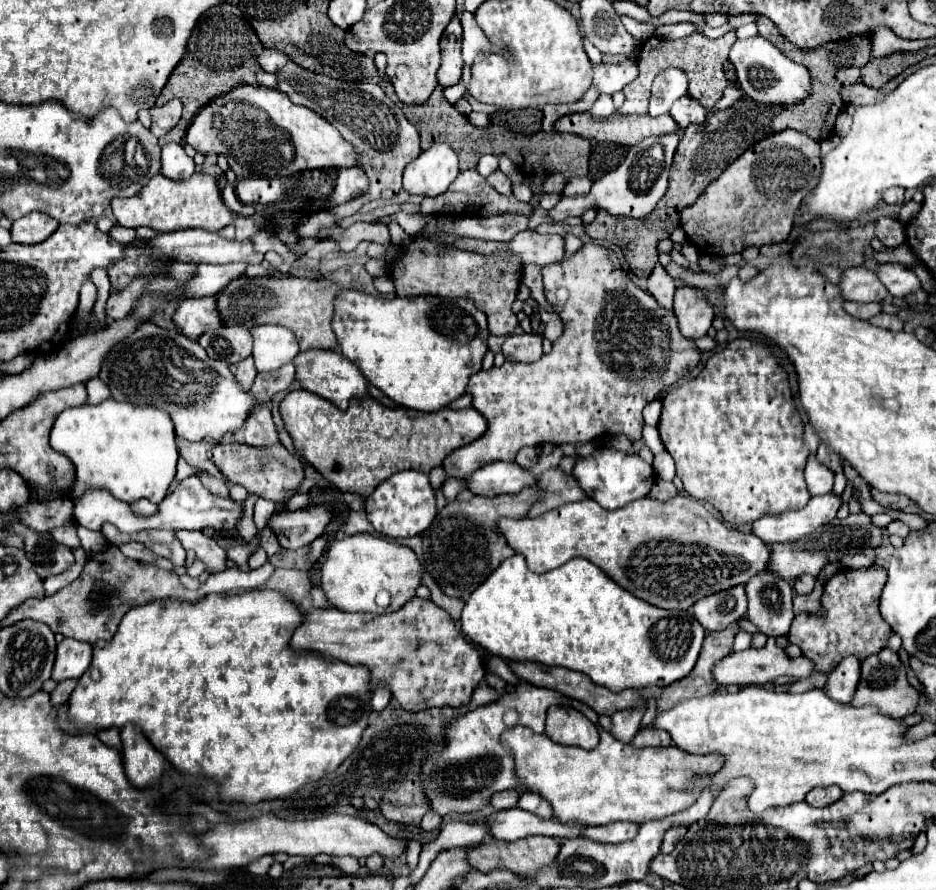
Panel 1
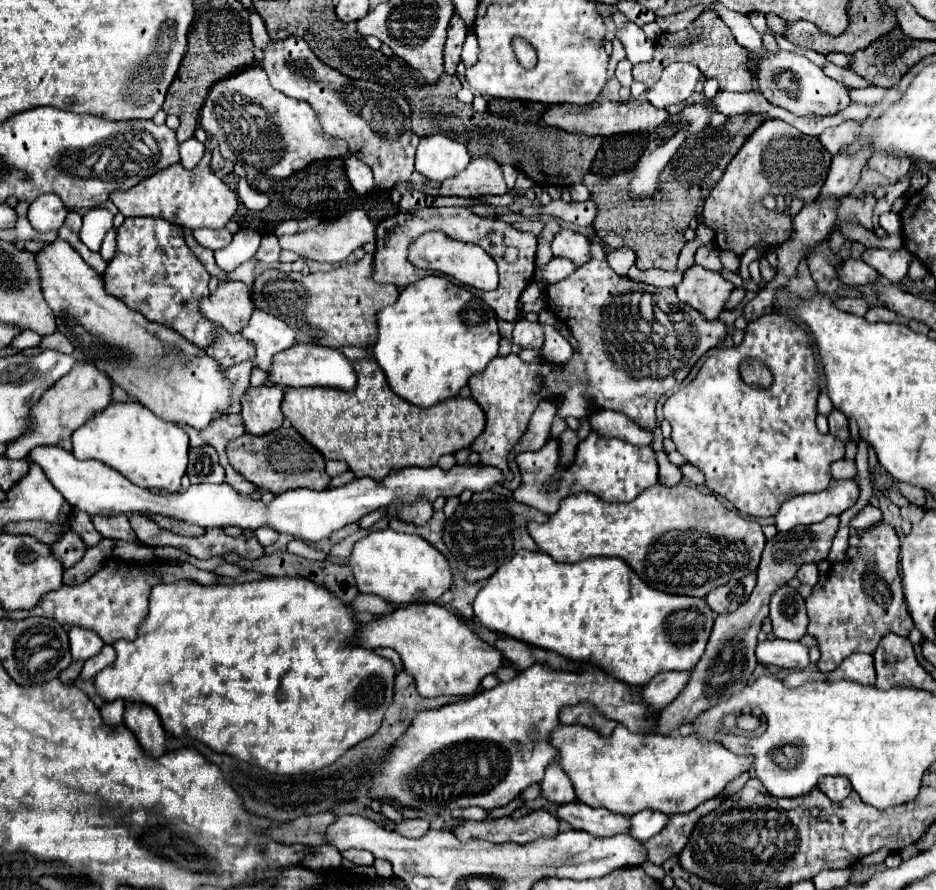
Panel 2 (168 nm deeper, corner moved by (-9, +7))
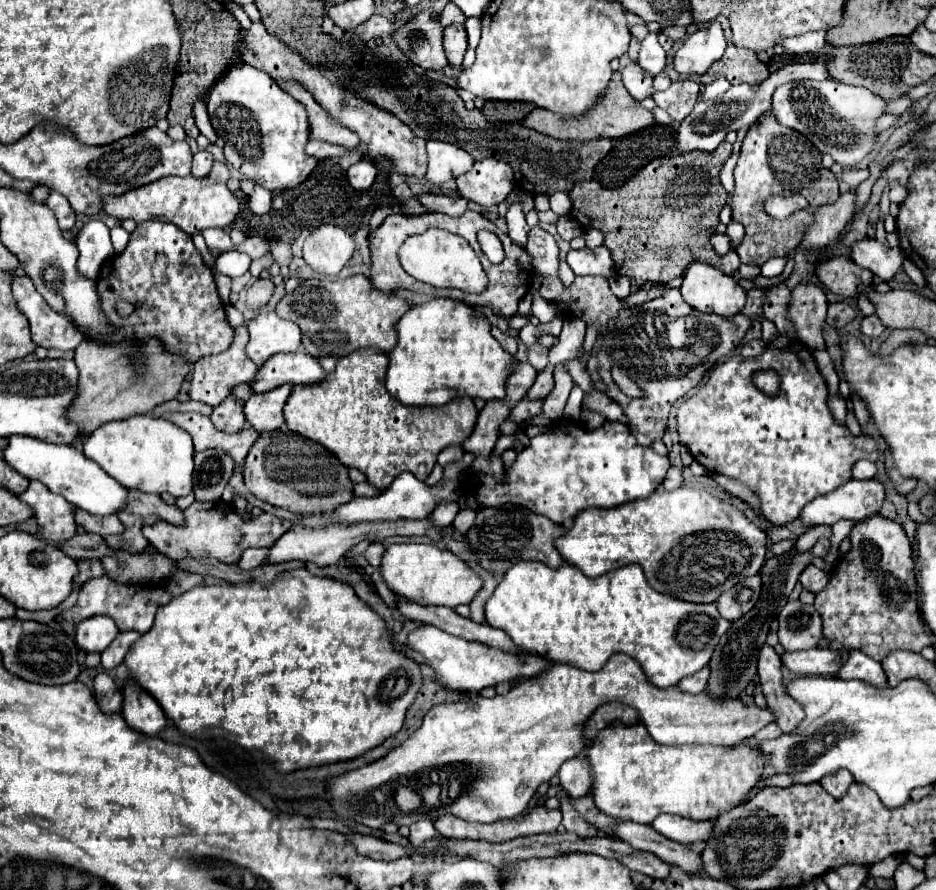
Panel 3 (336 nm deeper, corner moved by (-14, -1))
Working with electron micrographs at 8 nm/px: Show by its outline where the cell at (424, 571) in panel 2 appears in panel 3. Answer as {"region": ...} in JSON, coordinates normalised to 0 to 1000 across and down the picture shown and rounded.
{"region":[[[420,611],[407,625],[405,645],[424,670],[431,670],[450,681],[480,681],[501,679],[514,661],[514,649],[480,618],[469,618],[460,611]]]}

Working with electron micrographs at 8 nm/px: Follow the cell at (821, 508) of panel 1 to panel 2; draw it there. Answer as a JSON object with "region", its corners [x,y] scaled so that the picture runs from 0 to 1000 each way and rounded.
{"region":[[[889,539],[878,553],[848,557],[838,564],[827,580],[829,593],[833,598],[842,598],[855,589],[870,589],[882,584],[885,580],[897,580],[915,566],[917,555],[919,548],[915,539]]]}

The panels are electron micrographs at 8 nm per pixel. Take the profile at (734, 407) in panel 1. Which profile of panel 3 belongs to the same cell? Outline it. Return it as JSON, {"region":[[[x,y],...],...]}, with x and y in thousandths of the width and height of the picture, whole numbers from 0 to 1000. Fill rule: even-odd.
{"region":[[[822,387],[813,400],[781,400],[777,407],[768,409],[760,418],[755,431],[723,458],[723,488],[725,497],[757,530],[772,533],[800,548],[811,560],[813,578],[826,591],[839,591],[854,580],[862,564],[886,555],[909,539],[909,526],[916,517],[937,517],[937,501],[926,488],[911,490],[903,479],[896,481],[896,476],[888,472],[888,463],[884,458],[884,431],[871,409],[871,402],[858,387],[848,387],[847,391],[830,391],[828,387]],[[822,413],[834,422],[834,440],[826,447],[809,438],[802,429],[807,416]]]}

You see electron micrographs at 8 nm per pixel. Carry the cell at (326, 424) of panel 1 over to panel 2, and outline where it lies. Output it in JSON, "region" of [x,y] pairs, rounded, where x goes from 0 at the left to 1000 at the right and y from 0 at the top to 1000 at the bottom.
{"region":[[[393,400],[387,404],[376,407],[382,431],[374,440],[365,440],[361,436],[308,436],[301,449],[301,465],[312,474],[312,479],[333,499],[338,501],[348,517],[368,517],[372,519],[374,528],[380,533],[380,537],[400,537],[408,539],[419,528],[436,526],[436,524],[449,524],[457,526],[468,519],[472,510],[485,510],[494,503],[500,503],[517,483],[519,470],[515,458],[504,447],[481,447],[476,452],[468,452],[459,458],[442,456],[434,449],[429,449],[425,443],[421,443],[412,429],[412,422],[408,413],[404,413],[404,407]]]}

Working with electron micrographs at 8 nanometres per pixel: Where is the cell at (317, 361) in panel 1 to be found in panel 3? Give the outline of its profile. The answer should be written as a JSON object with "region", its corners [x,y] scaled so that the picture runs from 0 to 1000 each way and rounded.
{"region":[[[324,393],[311,398],[294,398],[281,409],[268,429],[272,440],[287,440],[302,431],[330,434],[341,431],[349,425],[349,418],[341,409],[341,402],[330,400]]]}

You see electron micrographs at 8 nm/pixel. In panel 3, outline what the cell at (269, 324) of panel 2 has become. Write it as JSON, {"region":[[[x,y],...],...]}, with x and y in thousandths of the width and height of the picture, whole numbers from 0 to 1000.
{"region":[[[294,348],[275,353],[266,360],[264,371],[266,387],[262,396],[275,411],[281,411],[292,398],[315,396],[322,389],[319,369],[313,362],[298,357]]]}

